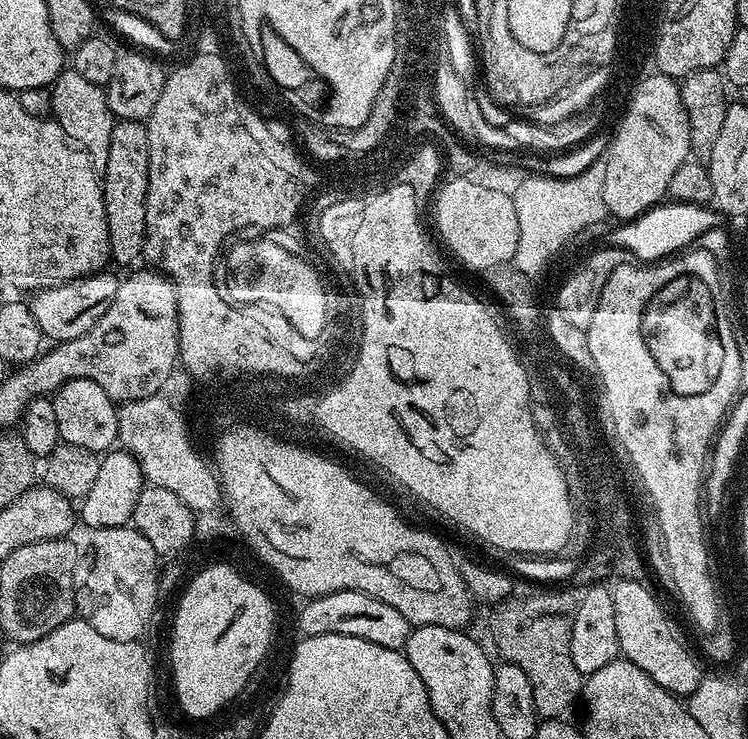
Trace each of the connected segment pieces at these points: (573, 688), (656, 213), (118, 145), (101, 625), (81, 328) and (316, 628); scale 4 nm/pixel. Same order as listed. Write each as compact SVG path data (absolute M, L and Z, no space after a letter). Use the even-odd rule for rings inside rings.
M532 592L529 596L509 595L491 609L492 644L499 659L518 666L530 678L536 711L544 718L560 718L582 696L582 677L570 654L572 613L577 601L568 592Z
M664 202L649 208L643 216L624 222L620 229L614 230L610 240L613 245L626 249L637 261L660 262L679 253L711 228L721 227L721 224L721 214L707 206Z
M116 120L110 134L110 154L102 170L102 187L108 227L108 255L120 264L132 264L144 254L149 170L147 127L139 120Z
M106 527L92 533L90 556L76 565L75 596L79 617L114 641L139 641L158 602L158 561L152 544L135 527Z
M108 271L93 272L80 280L68 280L65 284L39 289L31 297L30 307L34 319L37 320L38 330L42 330L45 338L52 342L82 338L82 334L89 332L98 322L98 318L102 318L102 314L110 310L110 306L116 300L121 277Z
M335 592L309 599L305 604L308 605L300 612L301 637L324 636L333 632L339 636L362 638L378 646L400 650L413 630L413 625L406 618L402 618L402 614L394 610L394 606L386 606L386 602L365 592Z

